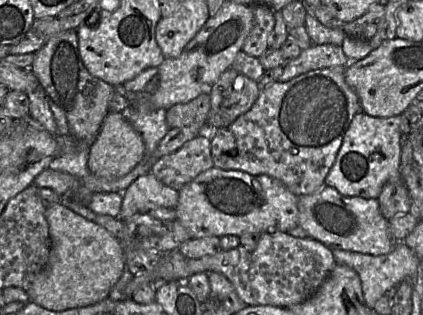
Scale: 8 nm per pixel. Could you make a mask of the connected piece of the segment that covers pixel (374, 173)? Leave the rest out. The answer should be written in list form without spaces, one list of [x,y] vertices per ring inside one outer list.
[[[361,111],[352,119],[325,184],[344,196],[378,199],[387,182],[400,182],[402,151],[401,114],[381,118]]]

